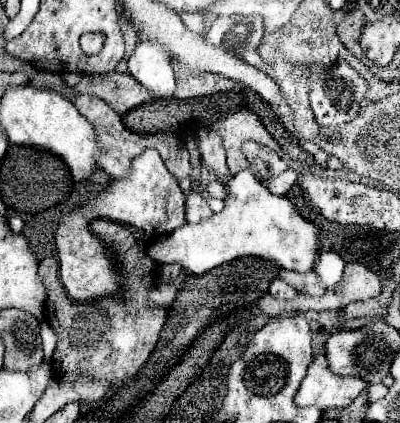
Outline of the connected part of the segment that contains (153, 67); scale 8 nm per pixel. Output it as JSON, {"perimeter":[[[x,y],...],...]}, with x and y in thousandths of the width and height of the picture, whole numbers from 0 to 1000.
{"perimeter":[[[395,99],[340,104],[330,132],[320,137],[320,170],[390,232],[415,232],[435,222],[435,165],[420,123],[395,109]]]}

